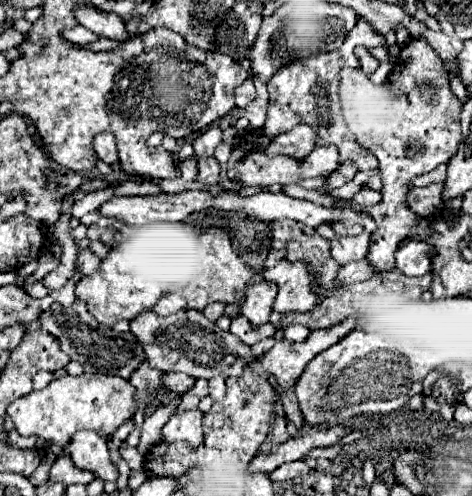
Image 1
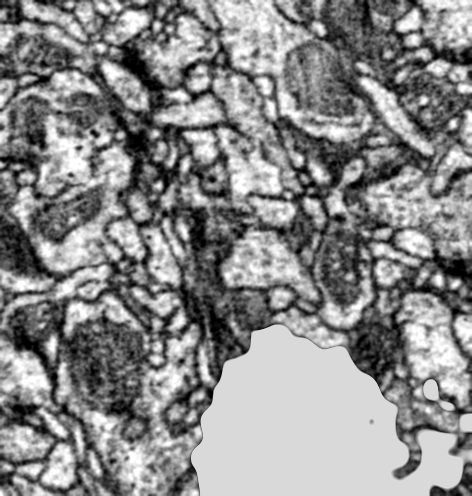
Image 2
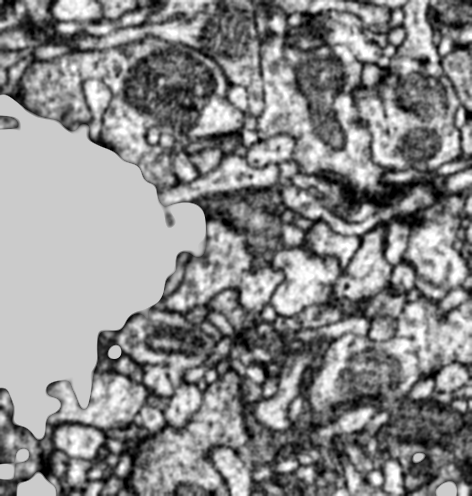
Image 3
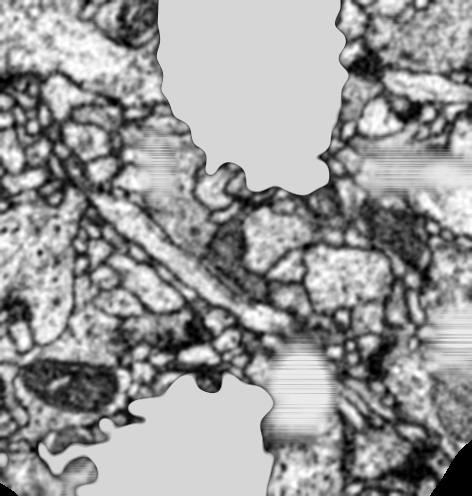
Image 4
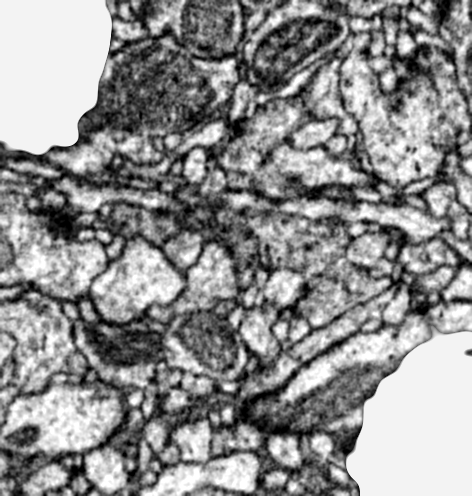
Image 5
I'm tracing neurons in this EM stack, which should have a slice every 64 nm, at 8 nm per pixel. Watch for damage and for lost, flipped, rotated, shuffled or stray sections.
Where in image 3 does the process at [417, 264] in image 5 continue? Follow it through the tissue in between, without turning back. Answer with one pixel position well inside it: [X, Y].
[404, 277]

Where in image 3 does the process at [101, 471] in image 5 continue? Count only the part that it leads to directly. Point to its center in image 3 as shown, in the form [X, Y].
[80, 442]

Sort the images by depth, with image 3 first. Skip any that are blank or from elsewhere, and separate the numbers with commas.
3, 2, 1, 4, 5

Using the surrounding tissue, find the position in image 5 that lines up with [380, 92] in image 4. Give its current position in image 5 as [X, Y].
[201, 458]

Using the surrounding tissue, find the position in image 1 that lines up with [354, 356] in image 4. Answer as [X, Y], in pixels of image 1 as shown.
[78, 223]

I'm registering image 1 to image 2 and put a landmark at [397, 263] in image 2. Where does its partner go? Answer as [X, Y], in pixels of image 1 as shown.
[171, 396]

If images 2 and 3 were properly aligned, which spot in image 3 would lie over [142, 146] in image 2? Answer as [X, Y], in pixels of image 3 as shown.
[363, 191]

